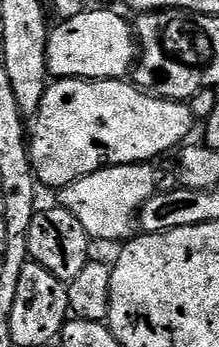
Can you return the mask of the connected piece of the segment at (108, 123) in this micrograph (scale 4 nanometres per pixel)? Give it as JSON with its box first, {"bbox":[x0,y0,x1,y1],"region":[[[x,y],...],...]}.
{"bbox":[29,79,197,189],"region":[[[61,79],[52,82],[48,86],[45,97],[39,106],[39,111],[33,117],[33,123],[35,123],[35,128],[32,131],[30,128],[29,131],[29,154],[32,172],[42,186],[44,183],[47,187],[58,189],[69,186],[73,181],[77,181],[89,173],[97,173],[102,167],[116,167],[117,165],[129,165],[130,163],[151,163],[155,161],[158,155],[163,155],[166,151],[173,150],[172,152],[174,152],[176,148],[190,140],[187,138],[191,135],[191,126],[196,126],[197,120],[186,102],[178,103],[172,99],[158,99],[152,95],[146,95],[145,92],[140,91],[134,82],[131,81],[121,79]]]}

